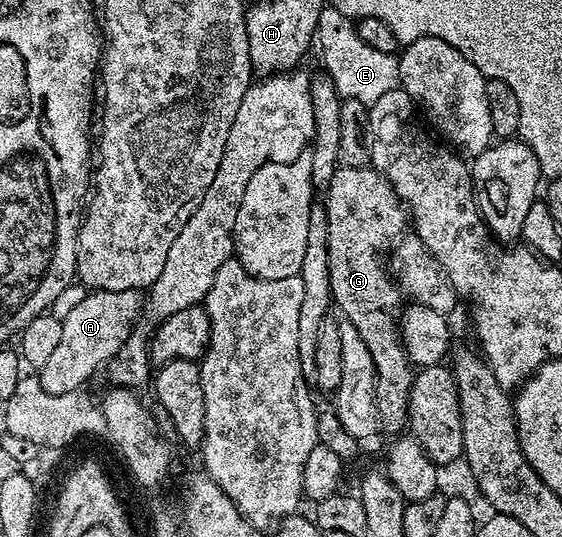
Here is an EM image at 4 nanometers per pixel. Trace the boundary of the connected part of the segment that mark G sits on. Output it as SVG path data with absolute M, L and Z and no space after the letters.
M339 165L338 171L332 176L329 186L325 189L326 199L324 205L326 207L326 219L328 220L329 232L328 232L328 263L330 265L331 272L331 296L333 298L333 305L342 309L341 317L354 325L356 332L360 332L360 340L364 340L364 344L368 348L370 355L374 360L374 367L378 372L378 412L383 423L386 422L390 426L402 426L407 425L408 419L406 413L408 412L408 400L410 399L410 389L414 384L414 375L416 373L415 367L412 365L410 357L406 355L406 347L402 344L400 332L396 323L394 322L394 313L399 310L403 305L402 298L404 299L403 291L400 289L397 281L392 277L391 271L382 263L382 253L386 249L389 251L391 247L395 245L407 233L408 230L408 211L405 205L398 198L398 193L392 188L392 184L386 177L379 174L377 170L370 166L361 166L360 168L352 168L351 166Z

